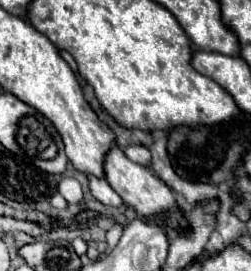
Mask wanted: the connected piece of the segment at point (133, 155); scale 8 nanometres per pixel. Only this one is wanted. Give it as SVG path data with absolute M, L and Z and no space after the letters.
M131 145L131 147L125 147L123 153L125 153L131 161L135 161L135 163L139 163L139 165L149 165L151 153L149 153L149 149L143 147L143 145Z

